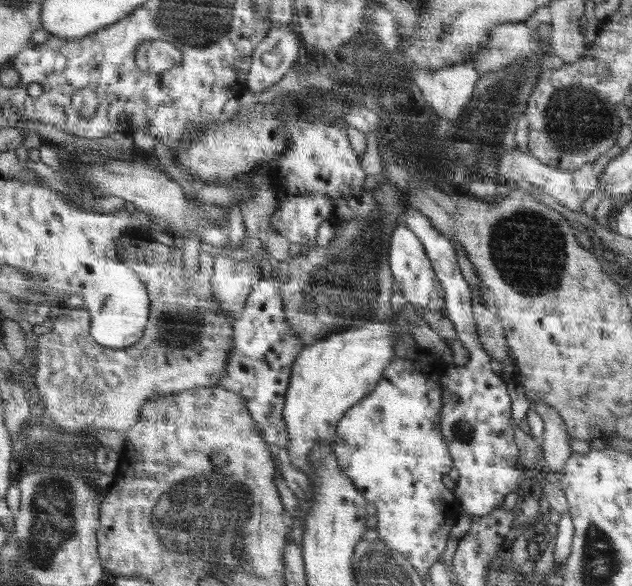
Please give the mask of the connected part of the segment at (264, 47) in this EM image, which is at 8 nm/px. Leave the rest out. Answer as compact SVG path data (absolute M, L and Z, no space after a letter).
M271 29L271 33L259 43L253 55L251 73L247 85L253 95L265 93L291 73L291 65L299 53L299 39L293 29Z

